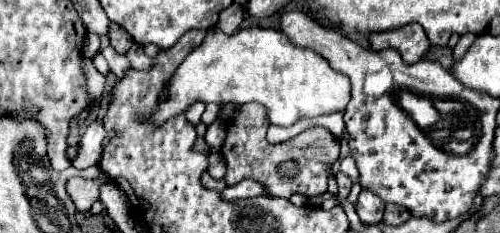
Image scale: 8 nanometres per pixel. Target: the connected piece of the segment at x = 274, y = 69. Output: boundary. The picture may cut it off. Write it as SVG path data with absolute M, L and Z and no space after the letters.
M210 28L200 50L192 50L174 72L162 94L156 124L190 108L196 100L214 104L260 102L274 126L292 126L302 118L342 112L351 98L349 78L330 68L328 60L308 48L296 48L282 32L244 28L226 36Z

